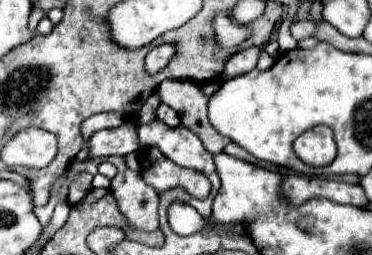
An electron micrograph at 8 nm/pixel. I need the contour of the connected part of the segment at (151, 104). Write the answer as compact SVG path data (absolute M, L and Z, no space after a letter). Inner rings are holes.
M156 93L152 94L142 105L141 110L137 114L136 121L139 124L149 123L156 117L157 108L160 100Z

